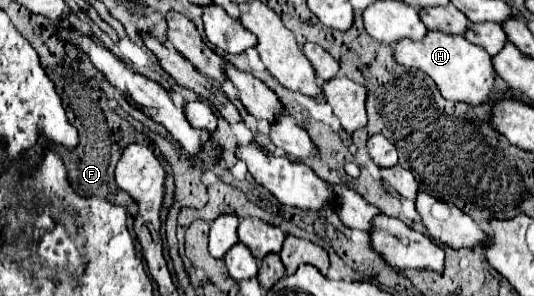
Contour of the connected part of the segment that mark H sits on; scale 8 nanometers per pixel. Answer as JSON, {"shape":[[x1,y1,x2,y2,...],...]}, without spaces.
{"shape":[[429,31,423,41,409,41,409,39,399,41,397,45,393,45,393,55,397,63,427,73,435,81,445,99,463,101,473,107,489,103,489,95,493,91,497,75,493,71,493,61,485,49,469,43,463,35,445,35]]}

